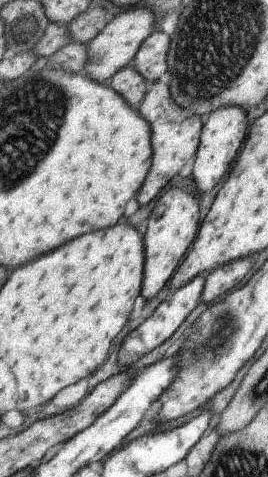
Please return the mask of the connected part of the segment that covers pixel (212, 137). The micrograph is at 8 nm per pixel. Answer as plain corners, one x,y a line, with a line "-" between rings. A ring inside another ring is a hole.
221,107
217,109
211,116
205,119
205,125
201,137
199,151
195,160
195,183
199,187
199,191
209,193
215,189
215,185
221,183
221,179
227,175
229,167
235,163
235,159
239,157
241,145
245,141
247,129
249,129
249,121
247,121
247,113
243,109
235,107

